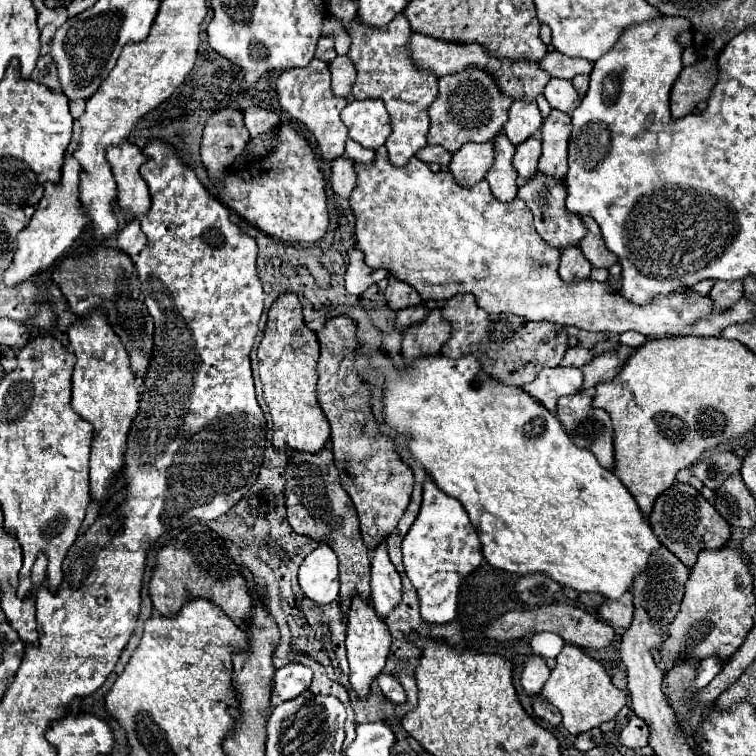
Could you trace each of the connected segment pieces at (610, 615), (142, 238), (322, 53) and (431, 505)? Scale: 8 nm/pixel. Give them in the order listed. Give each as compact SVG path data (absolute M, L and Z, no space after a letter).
M626 591L620 599L604 599L598 605L598 613L604 621L608 621L612 627L626 629L632 621L632 593Z
M136 217L130 219L128 225L120 231L120 235L118 235L118 245L120 245L120 249L122 249L124 253L128 253L130 257L136 257L136 255L142 251L142 247L146 245L146 235L142 233L140 221L138 221Z
M320 37L318 39L318 45L316 45L316 57L330 63L334 57L336 57L336 51L334 51L334 39L332 37Z
M428 477L418 519L402 541L402 561L408 579L418 591L420 613L428 623L448 623L456 617L458 593L466 577L482 563L478 535L460 501L444 495Z

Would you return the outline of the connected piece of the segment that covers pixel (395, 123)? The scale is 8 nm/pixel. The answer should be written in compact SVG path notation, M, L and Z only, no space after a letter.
M398 13L388 25L384 27L372 27L362 23L358 17L354 17L346 33L352 39L348 57L352 59L358 77L354 83L352 95L356 99L382 99L386 105L386 111L390 113L390 125L392 133L386 141L388 149L388 161L394 167L404 167L420 149L426 147L426 135L430 129L430 119L428 119L428 107L436 99L438 91L438 77L430 73L422 73L414 67L408 51L406 51L406 41L410 39L410 25L408 19Z

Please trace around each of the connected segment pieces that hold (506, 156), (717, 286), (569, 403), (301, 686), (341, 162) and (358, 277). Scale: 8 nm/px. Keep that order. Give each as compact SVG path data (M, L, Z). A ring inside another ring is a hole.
M498 135L494 143L496 143L496 163L494 163L494 169L488 171L486 181L490 183L494 197L506 203L506 201L512 201L518 191L518 185L516 185L518 175L512 165L516 147L506 139L506 135Z
M714 281L714 287L710 291L716 309L726 309L734 305L738 299L742 299L742 295L742 281Z
M580 391L558 399L556 417L578 447L590 449L602 467L612 469L612 423L604 409L592 405L590 395Z
M288 663L276 671L274 689L280 701L288 701L306 691L310 681L312 681L310 667L304 667L300 663Z
M338 157L332 163L332 191L344 199L350 197L350 193L356 187L356 171L354 171L354 161L348 157Z
M352 249L352 251L348 251L348 257L350 257L350 263L348 263L346 281L344 281L348 293L360 295L360 293L364 293L372 283L378 283L380 279L388 277L388 271L386 271L386 269L374 271L372 267L368 267L368 265L364 263L364 253L362 253L362 251Z

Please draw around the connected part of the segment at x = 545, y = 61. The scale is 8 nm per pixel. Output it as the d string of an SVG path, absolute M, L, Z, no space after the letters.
M550 51L546 57L542 57L540 67L550 77L560 77L560 79L574 79L580 73L590 73L592 71L592 63L590 61L568 57L568 55L558 53L558 51Z

